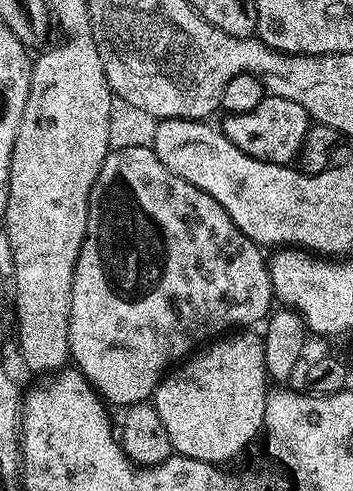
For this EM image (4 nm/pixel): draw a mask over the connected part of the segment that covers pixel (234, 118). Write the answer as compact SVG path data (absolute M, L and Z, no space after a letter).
M268 95L258 105L258 109L250 109L250 113L225 114L223 118L224 135L231 143L238 145L242 153L261 159L264 163L281 165L291 164L299 156L310 126L308 114L302 105L277 95Z

